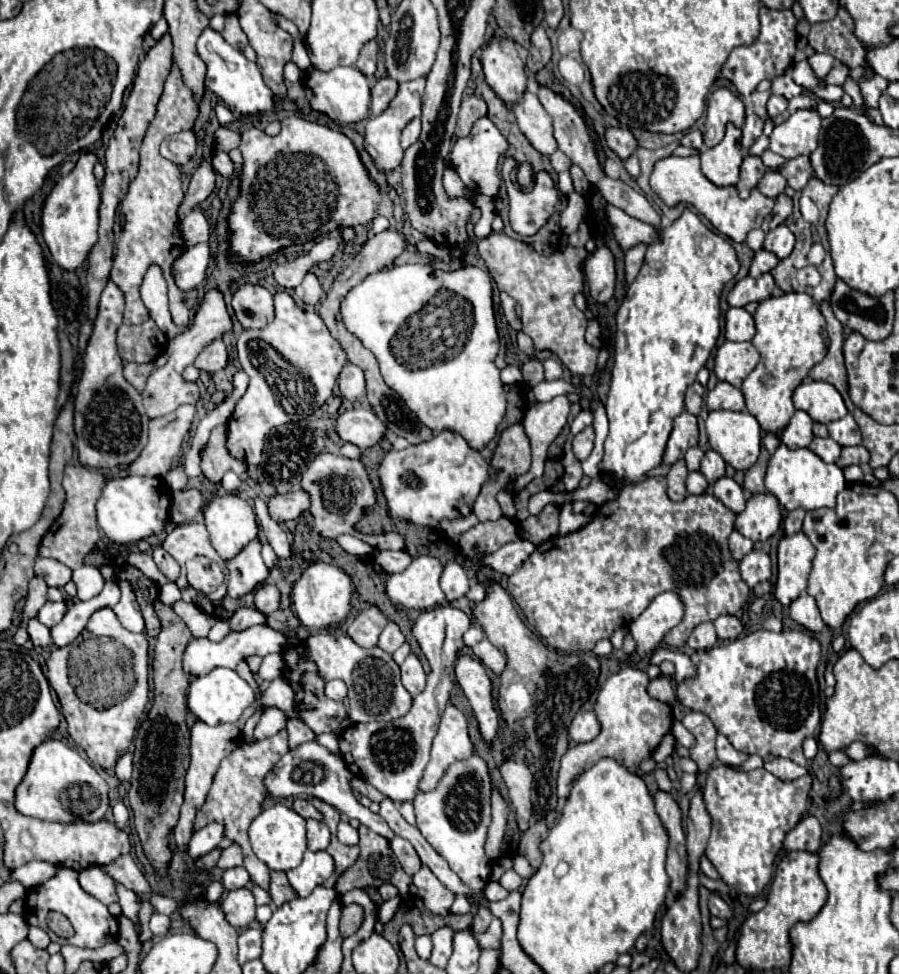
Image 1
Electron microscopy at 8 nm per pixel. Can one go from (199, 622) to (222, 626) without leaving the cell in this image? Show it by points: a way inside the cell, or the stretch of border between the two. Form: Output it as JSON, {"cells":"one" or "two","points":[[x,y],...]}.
{"cells":"two","points":[[207,637],[209,635],[209,632],[211,631],[211,628],[213,628],[213,626],[218,622],[218,619]]}

